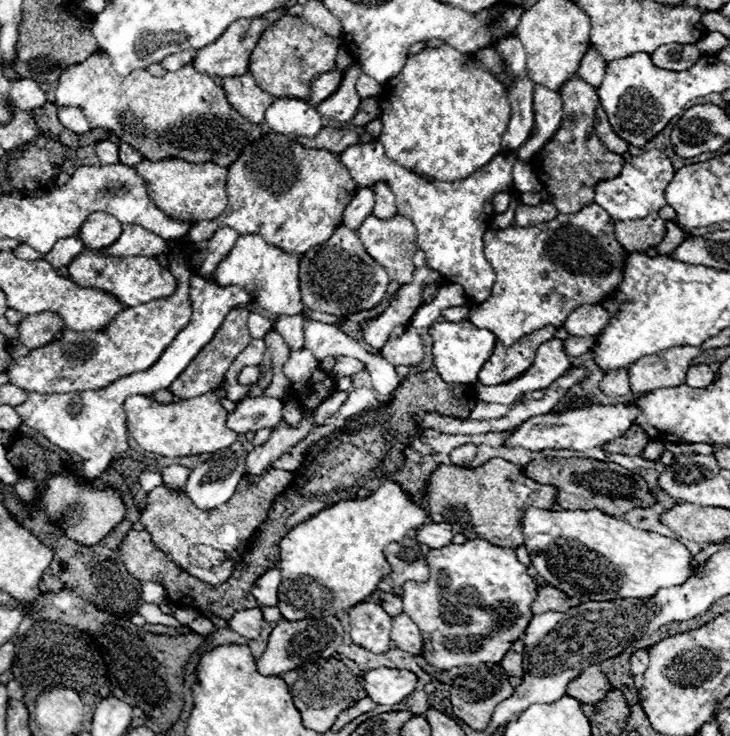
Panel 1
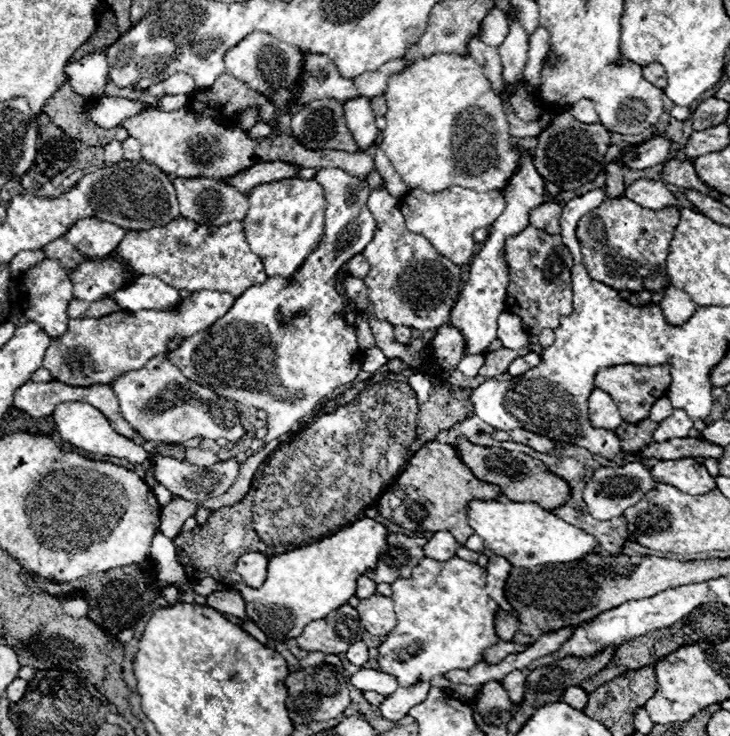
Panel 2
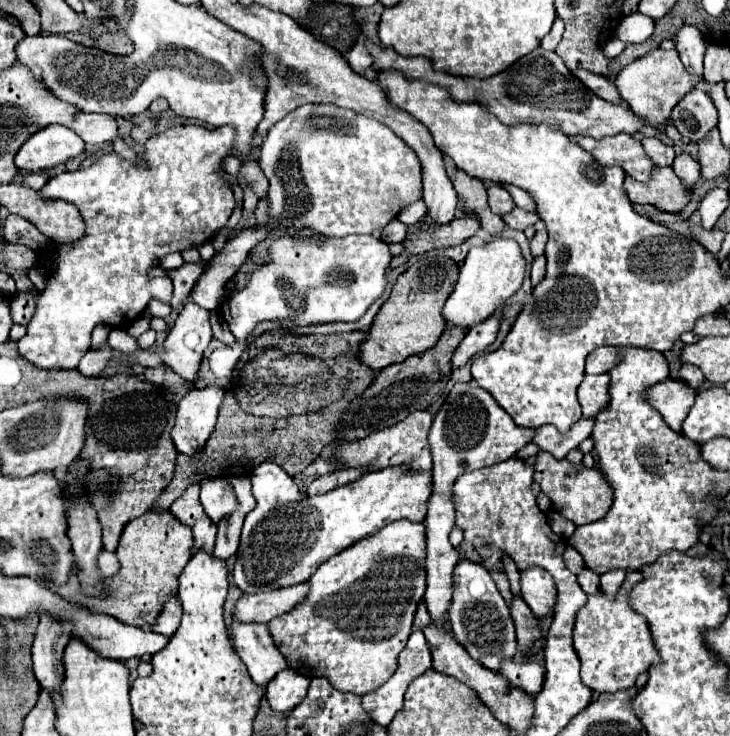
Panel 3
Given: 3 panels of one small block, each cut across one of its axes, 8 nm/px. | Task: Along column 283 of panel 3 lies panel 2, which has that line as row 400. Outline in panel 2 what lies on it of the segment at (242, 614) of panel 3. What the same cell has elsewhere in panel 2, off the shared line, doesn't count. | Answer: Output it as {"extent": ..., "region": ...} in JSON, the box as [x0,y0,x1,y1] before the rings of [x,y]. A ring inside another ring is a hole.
{"extent":[588,388,622,430],"region":[[[594,388],[588,398],[588,408],[590,408],[590,422],[596,428],[608,428],[608,430],[618,430],[622,424],[620,410],[608,392]]]}

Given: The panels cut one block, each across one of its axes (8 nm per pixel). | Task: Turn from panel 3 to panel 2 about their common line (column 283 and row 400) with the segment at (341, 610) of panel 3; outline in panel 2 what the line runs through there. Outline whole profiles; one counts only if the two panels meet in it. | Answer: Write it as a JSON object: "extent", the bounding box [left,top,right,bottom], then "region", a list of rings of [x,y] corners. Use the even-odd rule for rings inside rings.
{"extent":[594,364,670,424],"region":[[[620,364],[620,366],[610,366],[610,368],[598,370],[594,384],[598,388],[606,390],[616,400],[616,404],[620,408],[620,416],[624,420],[628,420],[630,424],[636,424],[636,422],[648,418],[648,412],[650,412],[654,398],[660,398],[666,394],[668,384],[670,384],[670,374],[668,374],[668,368],[664,368],[664,366]]]}

